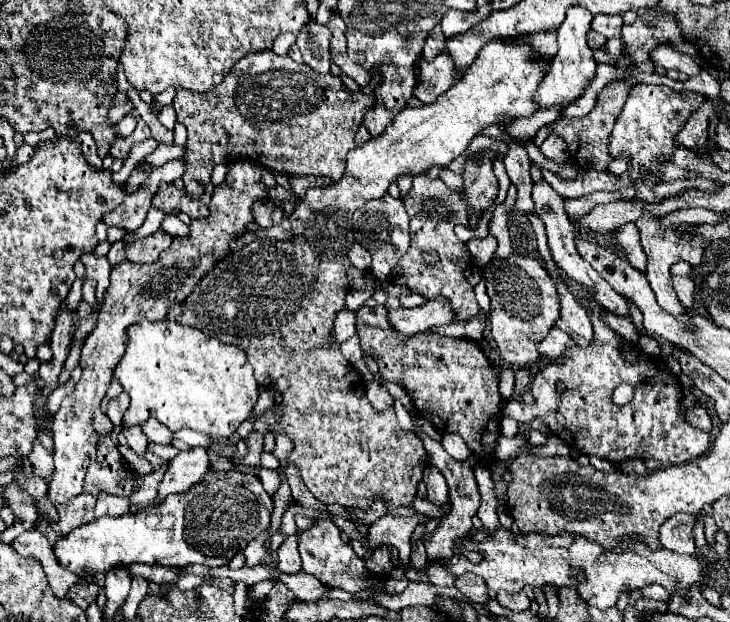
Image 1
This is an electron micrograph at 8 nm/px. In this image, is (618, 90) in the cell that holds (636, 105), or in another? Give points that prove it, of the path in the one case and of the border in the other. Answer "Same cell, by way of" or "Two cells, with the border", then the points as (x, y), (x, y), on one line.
Two cells, with the border (614, 158), (609, 153), (610, 134), (635, 83)

